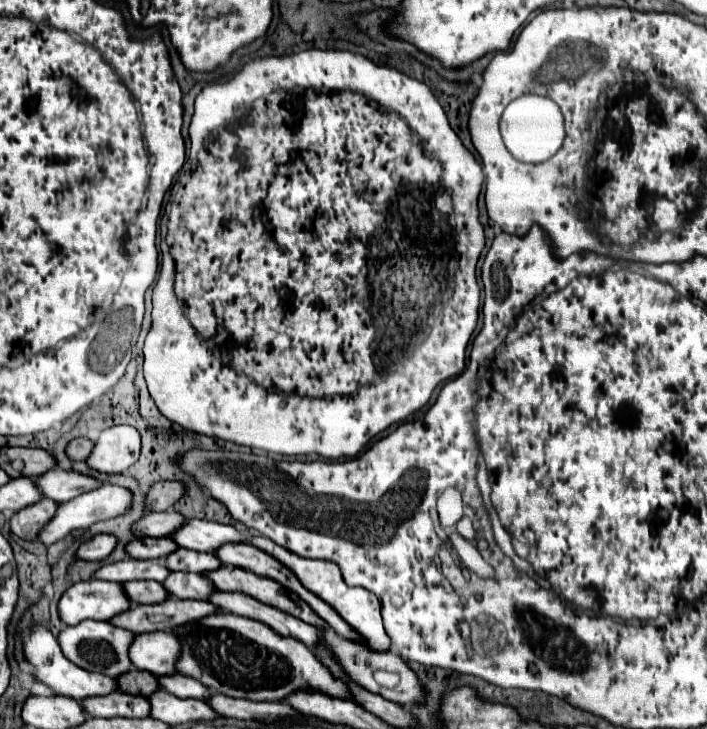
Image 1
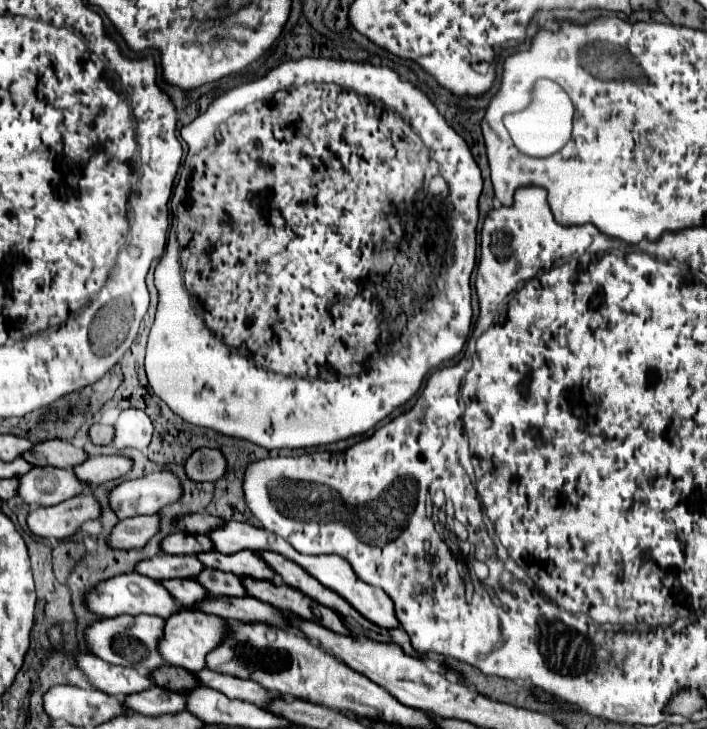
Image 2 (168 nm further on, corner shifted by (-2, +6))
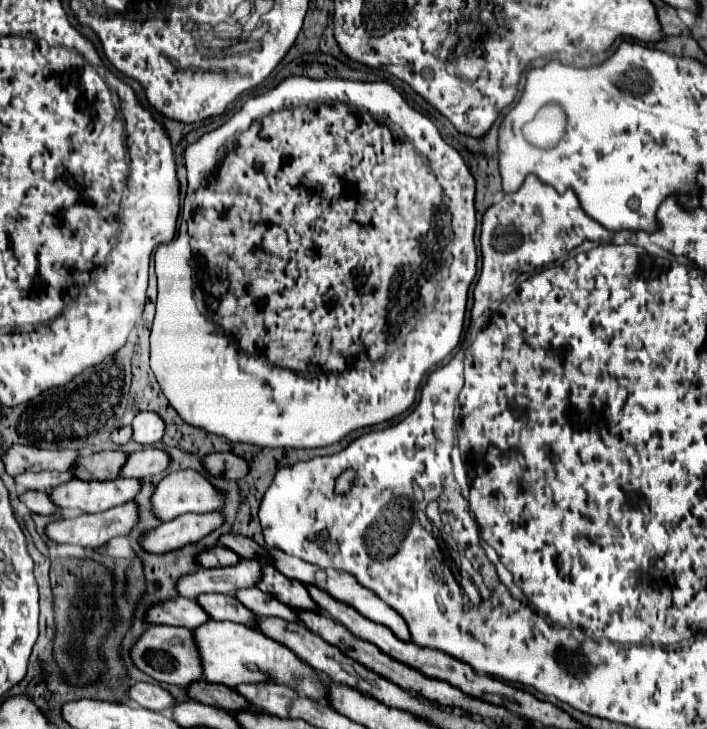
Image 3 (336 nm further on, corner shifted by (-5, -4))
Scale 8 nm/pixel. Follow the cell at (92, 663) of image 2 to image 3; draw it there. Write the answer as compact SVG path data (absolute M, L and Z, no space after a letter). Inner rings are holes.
M135 683L129 687L127 697L131 701L137 701L137 705L151 711L165 711L175 705L173 697L157 683Z

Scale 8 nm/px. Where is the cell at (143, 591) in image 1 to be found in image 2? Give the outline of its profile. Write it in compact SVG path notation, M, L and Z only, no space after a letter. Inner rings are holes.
M188 579L188 581L164 581L164 587L178 599L180 605L184 607L192 607L196 605L196 601L204 601L204 597L208 597L208 589L204 589L204 585L200 585L196 579Z

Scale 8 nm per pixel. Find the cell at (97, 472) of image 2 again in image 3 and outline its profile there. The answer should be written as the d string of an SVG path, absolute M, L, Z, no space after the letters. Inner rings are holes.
M143 449L133 453L123 463L119 477L121 479L143 479L161 473L169 465L169 457L161 449Z

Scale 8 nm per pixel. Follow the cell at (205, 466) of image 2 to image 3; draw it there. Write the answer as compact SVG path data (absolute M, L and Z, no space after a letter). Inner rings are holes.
M211 453L201 459L203 467L211 477L223 477L227 481L237 481L247 475L247 463L233 453Z

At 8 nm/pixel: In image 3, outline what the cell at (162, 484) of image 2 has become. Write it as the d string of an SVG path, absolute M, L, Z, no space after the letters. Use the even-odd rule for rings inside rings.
M193 469L169 473L151 495L151 513L159 521L171 521L185 513L211 513L221 507L221 497L203 473Z

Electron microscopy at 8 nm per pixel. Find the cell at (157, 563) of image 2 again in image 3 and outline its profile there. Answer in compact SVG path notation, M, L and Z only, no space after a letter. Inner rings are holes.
M241 559L235 565L219 569L197 569L195 573L181 575L175 581L175 589L181 597L195 599L201 593L227 593L233 595L237 589L255 587L259 581L261 567L251 559Z

